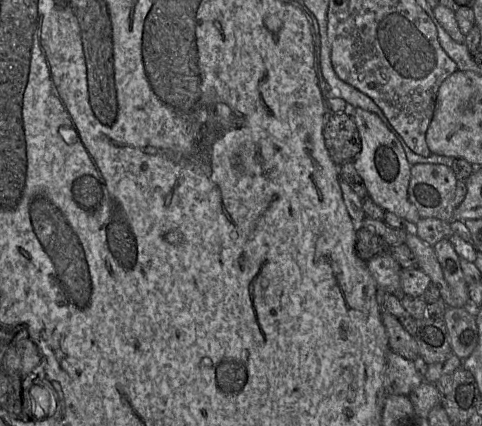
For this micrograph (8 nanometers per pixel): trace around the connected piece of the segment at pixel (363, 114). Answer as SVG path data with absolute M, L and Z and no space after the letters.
M359 107L350 108L349 114L361 139L361 151L353 160L353 164L365 184L368 196L385 211L416 224L421 217L415 205L408 199L412 165L408 162L401 143L377 114Z

